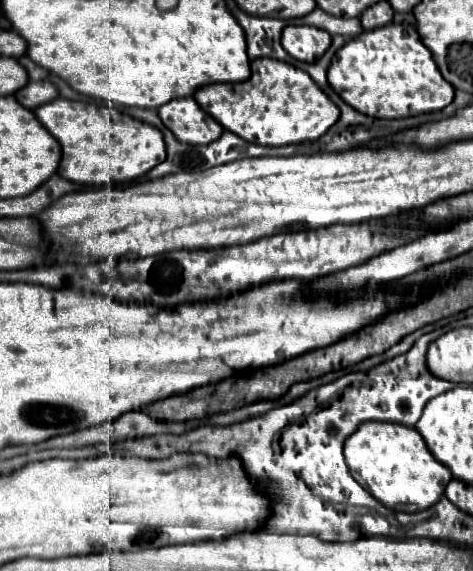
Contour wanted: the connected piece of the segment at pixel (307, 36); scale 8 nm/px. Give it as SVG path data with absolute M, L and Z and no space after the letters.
M287 26L283 28L281 44L293 58L301 62L315 62L331 44L331 36L313 26Z

